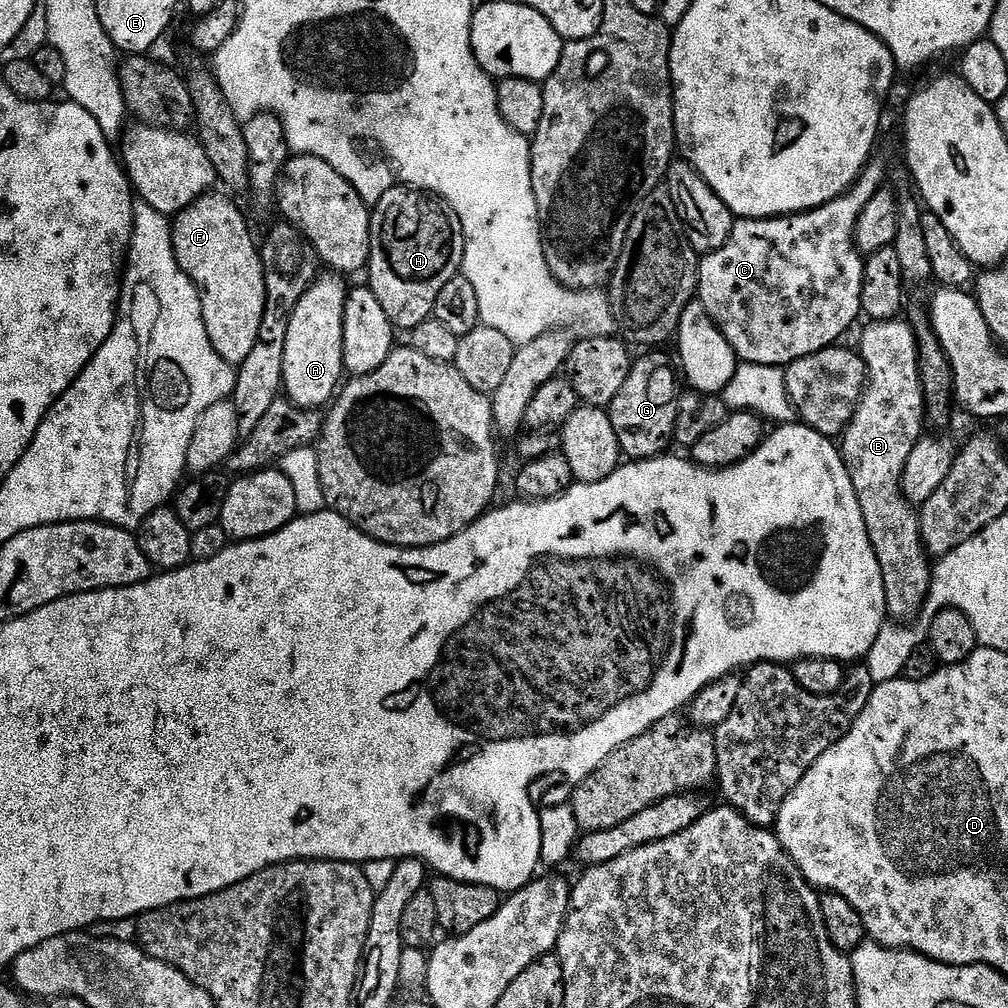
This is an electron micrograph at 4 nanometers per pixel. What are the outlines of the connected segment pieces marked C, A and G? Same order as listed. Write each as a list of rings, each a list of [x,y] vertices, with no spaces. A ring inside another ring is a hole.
[[[861,178],[837,200],[831,200],[820,208],[811,208],[809,212],[798,212],[794,216],[774,216],[767,220],[750,220],[740,218],[733,223],[732,233],[726,243],[716,252],[707,253],[700,262],[700,283],[698,285],[699,303],[706,306],[712,321],[720,327],[723,340],[730,342],[730,346],[736,351],[737,357],[745,364],[761,364],[762,366],[774,366],[779,368],[793,364],[812,354],[818,354],[824,348],[831,348],[836,340],[862,313],[864,303],[864,277],[866,275],[866,260],[856,246],[856,223],[862,214],[862,210],[877,192],[881,191],[882,184],[876,180]]]
[[[321,275],[306,294],[297,300],[286,321],[286,350],[284,351],[284,383],[283,391],[287,399],[298,408],[320,410],[337,395],[346,376],[344,367],[344,303],[348,300],[349,289],[339,275]]]
[[[652,350],[649,356],[644,356],[635,361],[626,378],[626,386],[618,390],[618,398],[606,410],[612,425],[614,434],[618,434],[620,451],[625,457],[633,461],[650,460],[654,456],[663,456],[669,451],[668,443],[673,443],[676,434],[676,413],[678,411],[678,391],[676,392],[676,372],[672,364],[663,356],[663,351]]]

